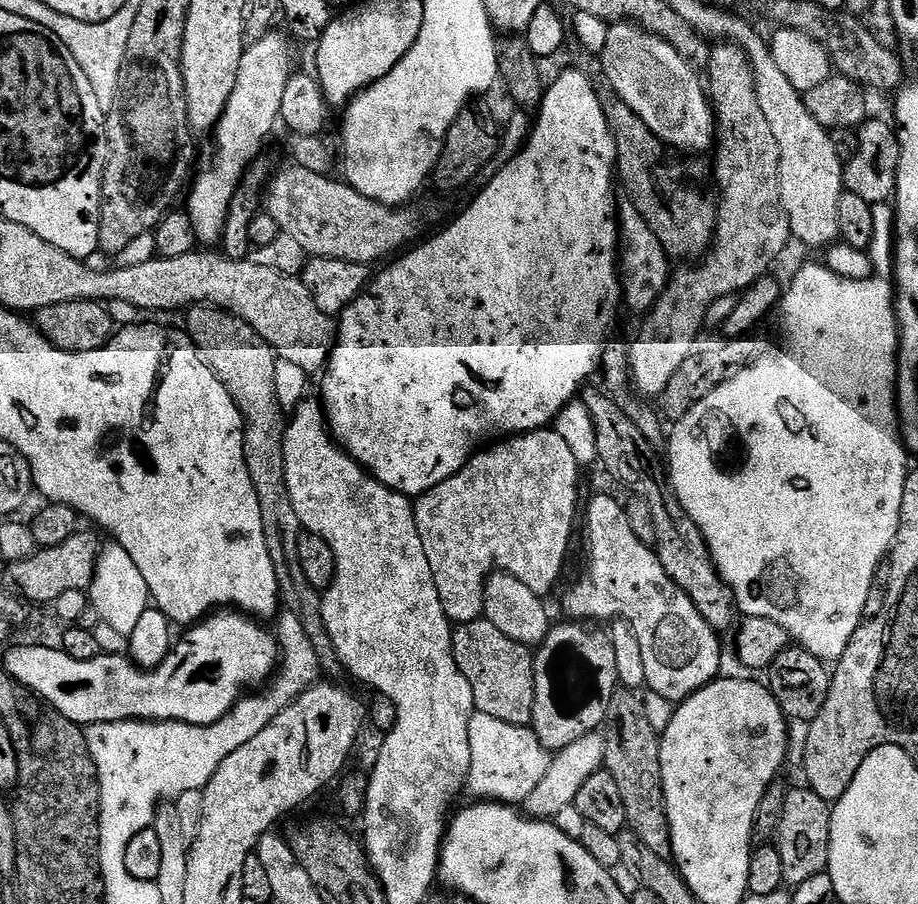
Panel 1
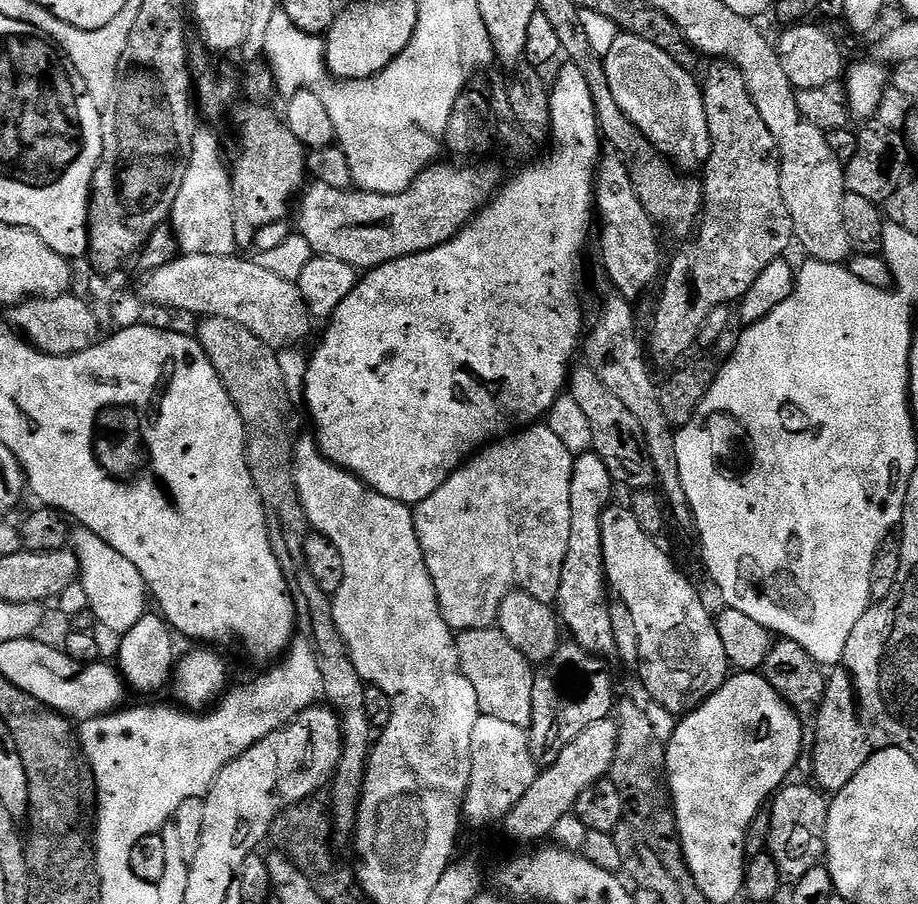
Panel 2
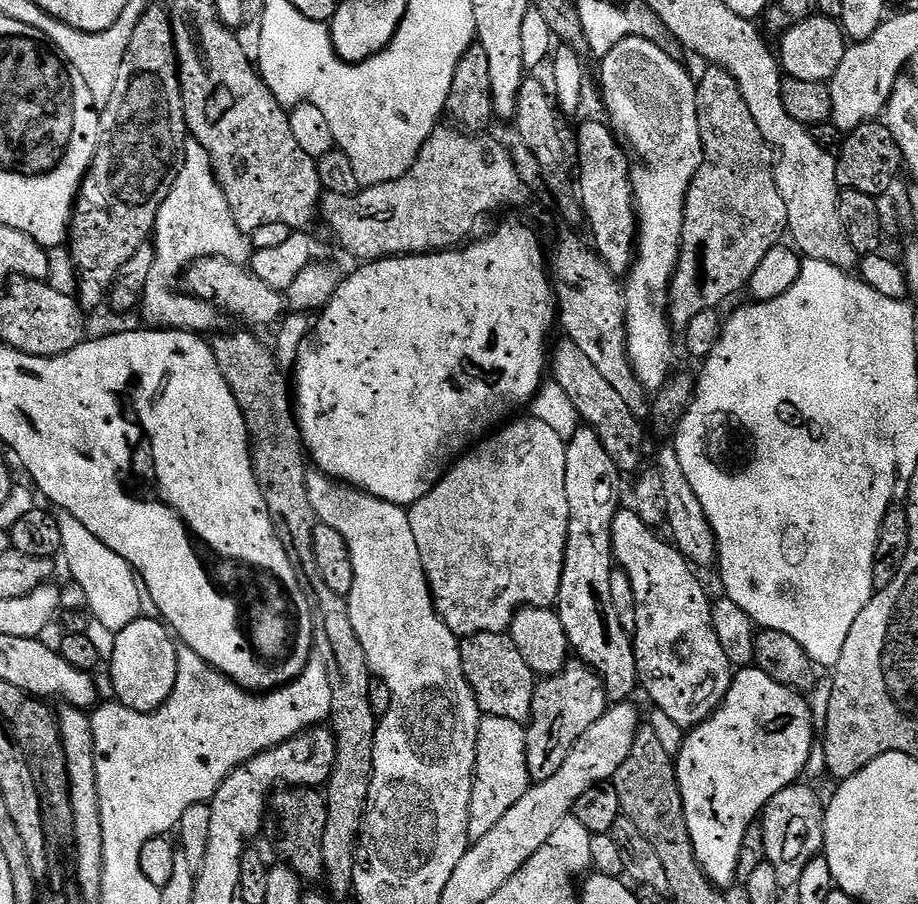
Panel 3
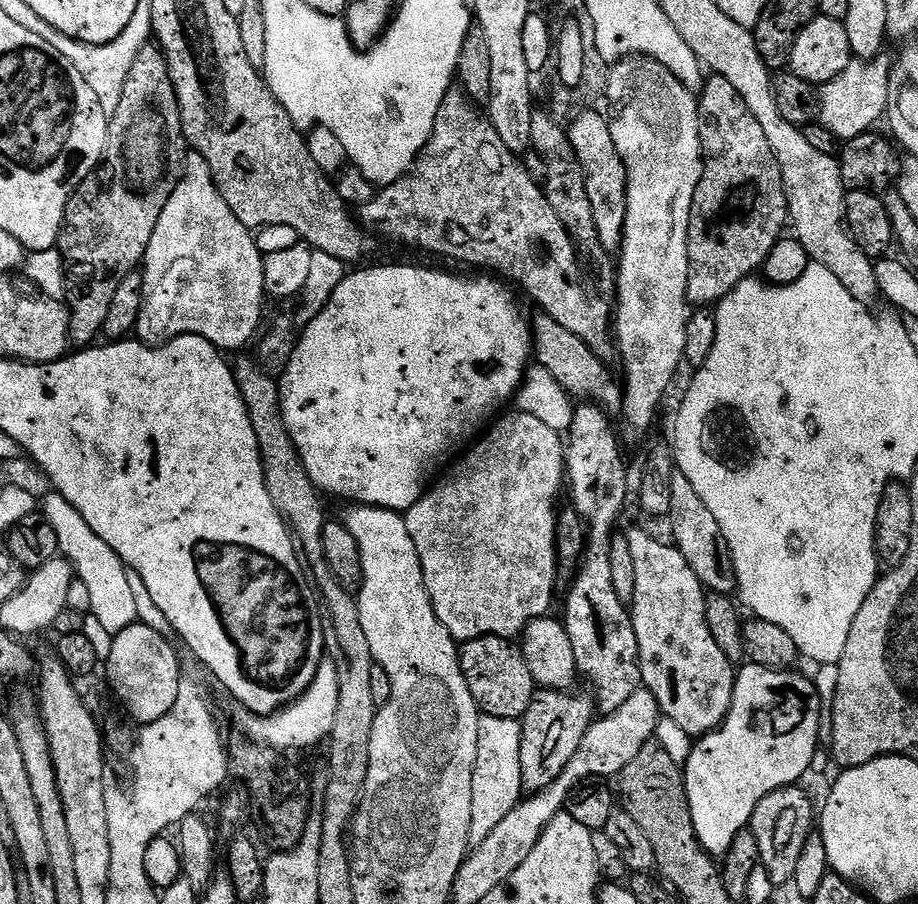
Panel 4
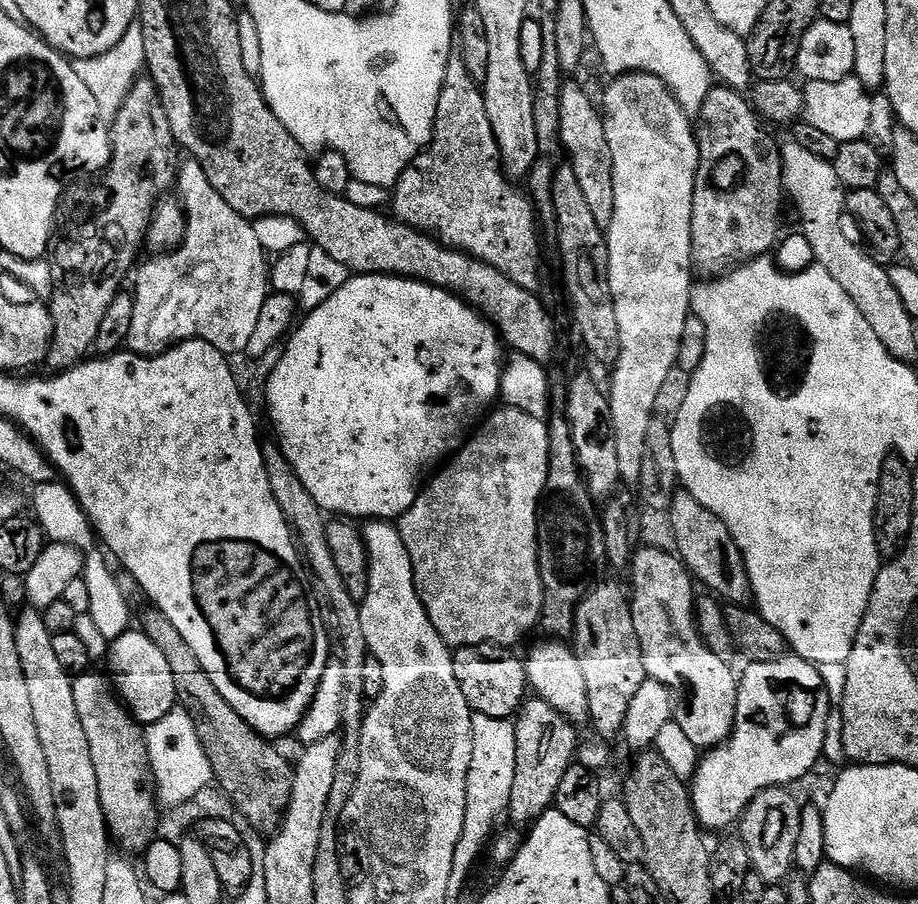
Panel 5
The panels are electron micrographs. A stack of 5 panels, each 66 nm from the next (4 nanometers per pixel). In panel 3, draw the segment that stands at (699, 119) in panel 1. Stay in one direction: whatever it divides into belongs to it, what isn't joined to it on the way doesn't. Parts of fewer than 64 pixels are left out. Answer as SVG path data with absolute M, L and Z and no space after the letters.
M628 36L610 54L606 54L600 61L600 84L604 87L604 104L608 107L607 119L614 129L617 137L622 138L623 143L630 149L631 155L640 159L639 166L632 169L632 193L636 196L636 206L638 209L638 255L636 263L632 265L626 279L623 281L624 297L626 298L626 334L628 335L628 353L634 374L638 382L642 382L645 392L655 394L668 383L673 375L672 369L672 335L674 329L668 319L668 291L672 286L672 275L676 272L676 264L680 260L680 239L682 238L682 226L684 225L684 203L688 197L690 186L700 169L700 163L704 161L704 147L700 137L700 127L698 126L698 102L696 101L697 81L692 80L692 76L664 49L659 48L656 42L650 38L640 36Z

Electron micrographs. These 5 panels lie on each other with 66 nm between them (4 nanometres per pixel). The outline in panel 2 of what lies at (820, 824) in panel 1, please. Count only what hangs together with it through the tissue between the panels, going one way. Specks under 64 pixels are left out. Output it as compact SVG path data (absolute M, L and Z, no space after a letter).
M785 783L770 801L770 834L766 851L778 862L785 882L801 880L825 859L828 843L828 805L825 793L808 784Z

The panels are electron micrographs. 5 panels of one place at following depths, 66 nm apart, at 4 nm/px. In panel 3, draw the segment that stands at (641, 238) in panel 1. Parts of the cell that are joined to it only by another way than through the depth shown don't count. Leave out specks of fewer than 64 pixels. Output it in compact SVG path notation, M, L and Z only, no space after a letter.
M603 119L588 120L580 128L576 136L576 144L580 147L580 176L578 172L578 195L584 206L586 228L592 231L591 247L596 255L606 262L606 270L618 278L627 277L638 255L638 209L636 196L632 193L632 169L629 153L625 145L618 139L615 131Z

